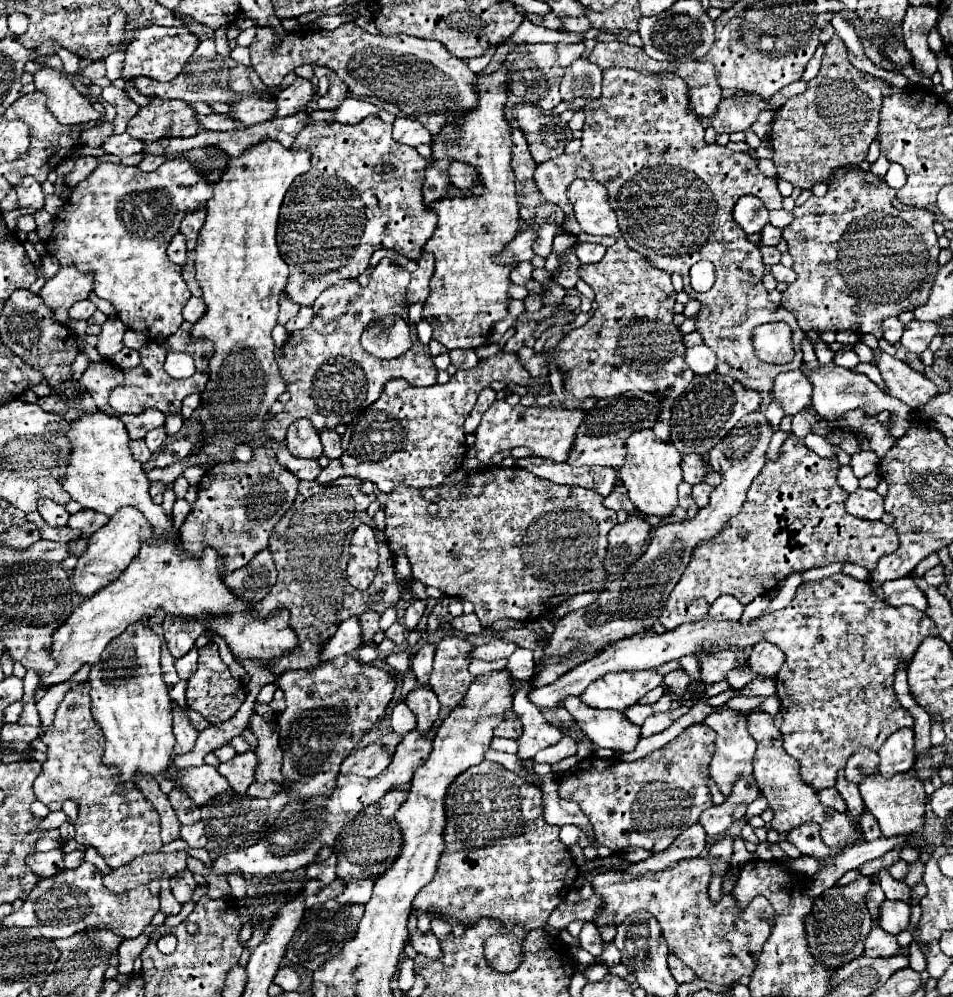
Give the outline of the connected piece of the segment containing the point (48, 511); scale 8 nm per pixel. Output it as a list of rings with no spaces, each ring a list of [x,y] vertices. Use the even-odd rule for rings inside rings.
[[[40,499],[38,501],[38,513],[42,515],[42,519],[50,527],[62,527],[62,525],[66,525],[66,521],[70,517],[70,513],[66,511],[66,507],[54,503],[52,499]]]

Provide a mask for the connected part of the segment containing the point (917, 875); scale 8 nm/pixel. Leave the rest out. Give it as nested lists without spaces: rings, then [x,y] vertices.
[[[916,861],[916,863],[910,865],[910,871],[908,871],[908,875],[906,875],[904,881],[906,881],[910,887],[914,887],[918,881],[922,881],[922,873],[924,873],[924,865],[922,865],[920,861]]]

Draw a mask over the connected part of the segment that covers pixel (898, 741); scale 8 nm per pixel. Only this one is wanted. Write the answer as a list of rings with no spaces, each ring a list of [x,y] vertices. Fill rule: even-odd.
[[[900,729],[892,737],[884,741],[880,747],[880,773],[884,777],[892,777],[896,773],[906,773],[914,767],[916,755],[914,755],[914,731],[912,729]]]

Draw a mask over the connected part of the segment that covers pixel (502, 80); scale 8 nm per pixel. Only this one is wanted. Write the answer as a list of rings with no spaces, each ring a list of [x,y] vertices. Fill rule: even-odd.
[[[500,67],[496,73],[484,77],[478,75],[476,79],[478,87],[478,107],[476,111],[464,115],[456,123],[448,123],[448,127],[442,129],[440,135],[432,141],[432,159],[436,167],[428,167],[426,179],[424,179],[424,201],[436,209],[438,213],[438,225],[434,235],[424,245],[424,251],[434,253],[436,257],[436,271],[430,281],[430,297],[424,303],[422,317],[432,325],[434,339],[440,341],[446,349],[478,349],[484,339],[488,339],[492,327],[508,317],[508,289],[512,287],[510,273],[516,269],[516,263],[512,267],[504,267],[496,263],[496,255],[504,251],[504,247],[518,235],[520,231],[520,215],[518,215],[518,203],[516,203],[516,189],[514,189],[514,171],[510,167],[512,159],[512,137],[510,137],[510,123],[504,117],[504,103],[506,103],[506,89],[508,89],[508,75],[506,69]],[[450,161],[464,161],[468,165],[474,165],[478,173],[484,179],[484,193],[480,197],[448,197],[444,199],[446,187],[450,183],[448,179],[448,163]]]

